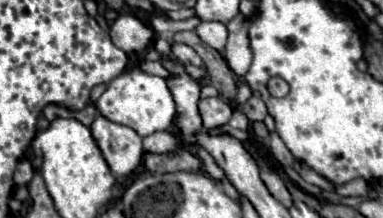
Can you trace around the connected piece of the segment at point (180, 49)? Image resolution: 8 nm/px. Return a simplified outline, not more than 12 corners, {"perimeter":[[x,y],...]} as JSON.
{"perimeter":[[172,43],[170,51],[180,63],[204,65],[190,45]]}

